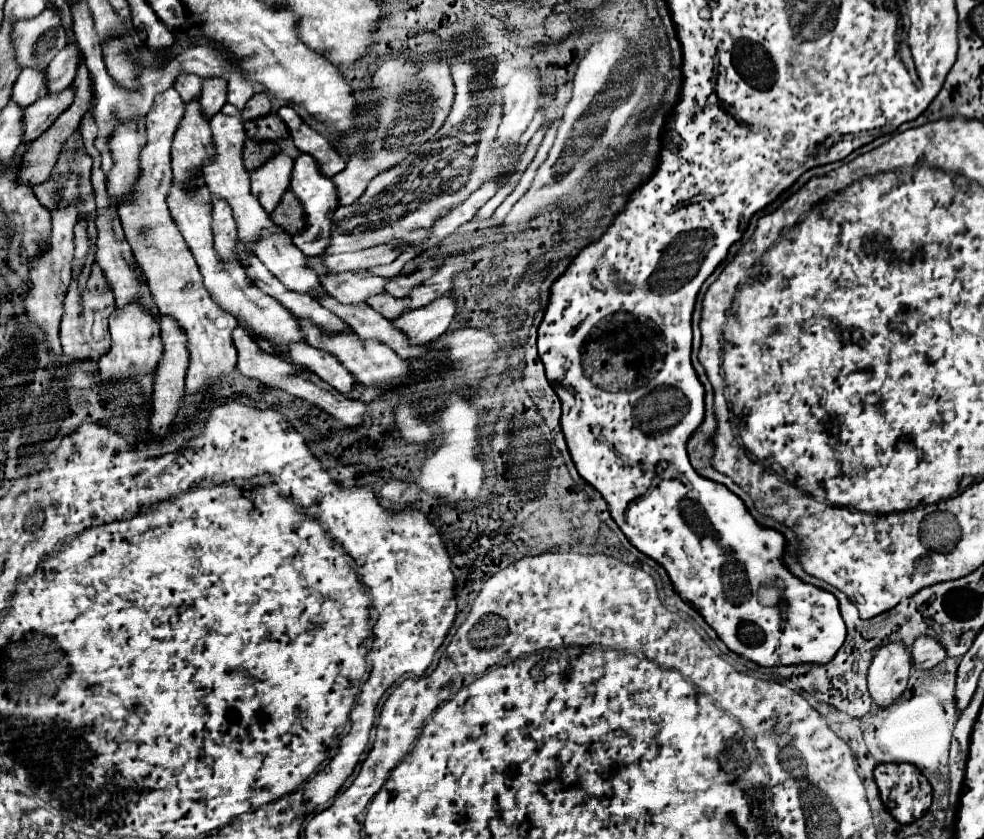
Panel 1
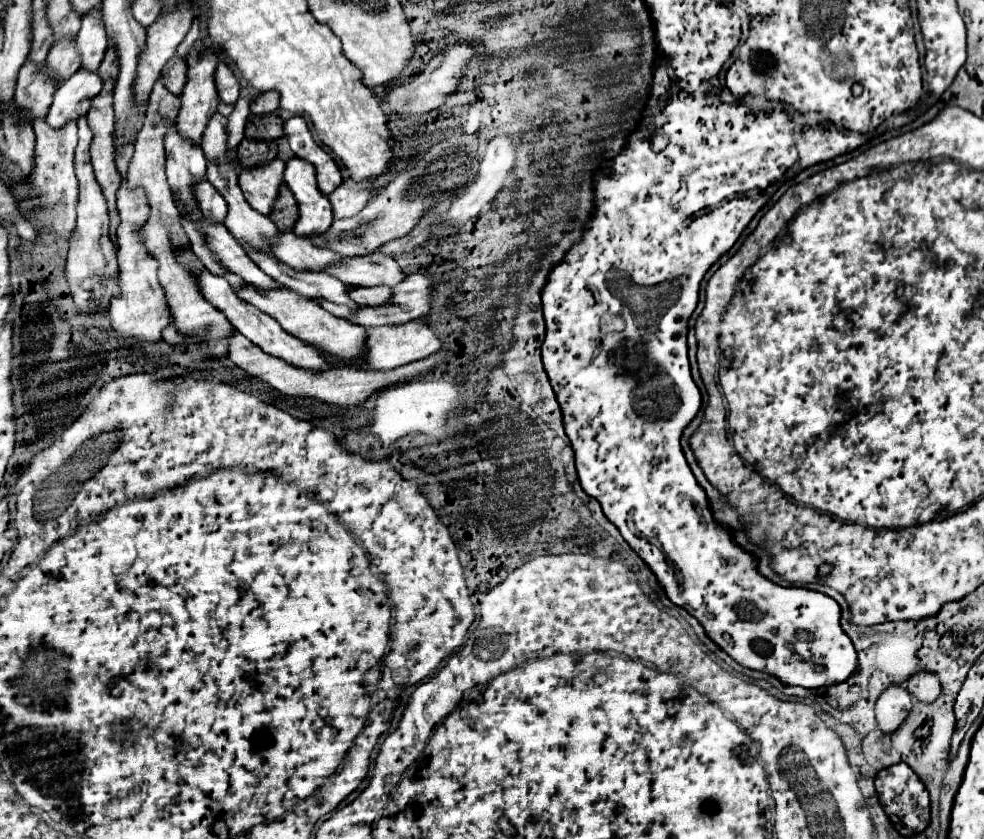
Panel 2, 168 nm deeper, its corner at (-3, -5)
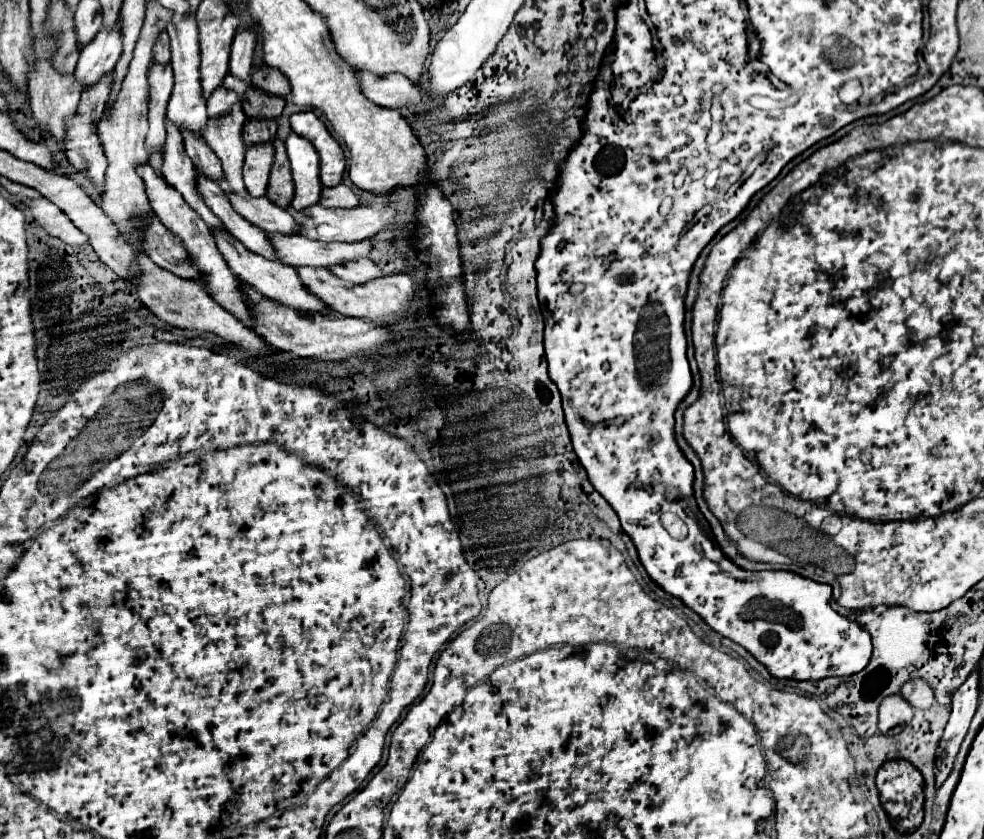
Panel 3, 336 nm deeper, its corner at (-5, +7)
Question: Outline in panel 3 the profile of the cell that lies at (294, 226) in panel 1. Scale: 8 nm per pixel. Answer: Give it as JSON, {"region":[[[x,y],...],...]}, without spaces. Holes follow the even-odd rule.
{"region":[[[275,140],[273,144],[275,144],[275,162],[273,162],[273,168],[271,168],[267,198],[273,204],[277,204],[279,208],[287,210],[291,200],[293,200],[295,186],[293,186],[293,178],[291,178],[291,170],[289,170],[285,144],[281,140]]]}

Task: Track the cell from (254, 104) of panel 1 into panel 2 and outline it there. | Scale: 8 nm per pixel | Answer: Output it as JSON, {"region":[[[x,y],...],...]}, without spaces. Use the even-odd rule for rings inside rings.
{"region":[[[277,92],[259,94],[251,102],[251,112],[253,114],[273,114],[277,108],[279,108],[279,96],[277,96]]]}

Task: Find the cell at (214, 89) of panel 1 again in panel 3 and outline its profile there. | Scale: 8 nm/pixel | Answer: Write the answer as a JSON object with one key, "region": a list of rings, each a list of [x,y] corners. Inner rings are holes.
{"region":[[[243,30],[235,34],[231,44],[231,56],[229,56],[229,74],[241,80],[249,80],[251,74],[251,60],[253,60],[253,48],[255,48],[255,34],[249,30]]]}

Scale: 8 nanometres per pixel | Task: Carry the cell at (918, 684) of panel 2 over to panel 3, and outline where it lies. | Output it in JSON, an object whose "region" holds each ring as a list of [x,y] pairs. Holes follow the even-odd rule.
{"region":[[[915,678],[907,684],[903,684],[901,696],[915,708],[929,708],[935,702],[935,694],[929,688],[929,684],[925,684],[923,678]]]}

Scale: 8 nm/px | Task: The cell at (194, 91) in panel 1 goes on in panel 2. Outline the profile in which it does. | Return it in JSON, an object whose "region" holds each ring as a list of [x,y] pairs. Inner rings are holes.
{"region":[[[173,56],[173,58],[165,64],[165,68],[163,68],[163,72],[161,72],[161,80],[163,80],[165,88],[167,88],[171,94],[179,96],[179,94],[183,92],[185,82],[187,82],[187,64],[185,64],[185,58]]]}

